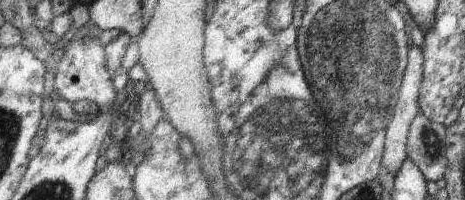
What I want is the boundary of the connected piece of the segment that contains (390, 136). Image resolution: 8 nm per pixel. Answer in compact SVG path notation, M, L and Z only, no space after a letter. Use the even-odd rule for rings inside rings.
M411 41L410 48L408 49L408 62L403 71L402 82L400 85L397 103L394 107L394 112L391 116L391 121L386 129L386 138L384 143L384 152L382 155L382 169L383 173L397 173L402 168L404 159L408 157L406 152L406 141L408 138L408 131L412 119L420 113L419 90L421 87L422 79L424 78L424 55L422 48L415 46Z

